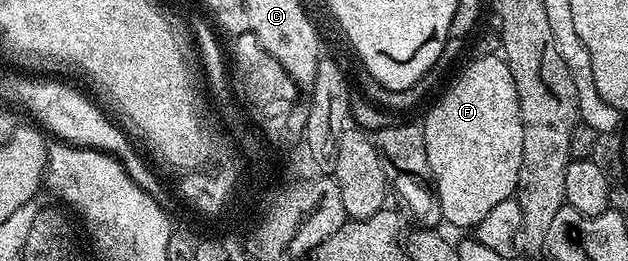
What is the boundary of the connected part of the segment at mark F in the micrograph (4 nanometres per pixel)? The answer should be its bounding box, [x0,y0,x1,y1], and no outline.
[422,57,522,228]

